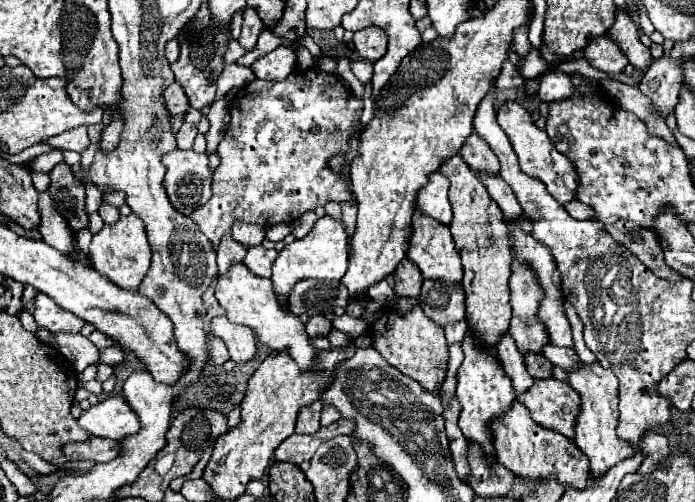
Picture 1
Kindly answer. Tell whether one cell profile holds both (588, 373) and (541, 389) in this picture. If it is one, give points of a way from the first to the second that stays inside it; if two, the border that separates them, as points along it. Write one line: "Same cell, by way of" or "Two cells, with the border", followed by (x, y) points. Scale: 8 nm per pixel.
Two cells, with the border (568, 382), (580, 395), (579, 412), (574, 424), (574, 439)

